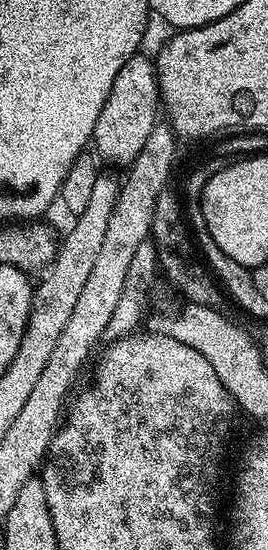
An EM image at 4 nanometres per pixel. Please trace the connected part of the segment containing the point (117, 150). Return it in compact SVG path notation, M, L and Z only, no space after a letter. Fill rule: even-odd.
M145 53L133 55L116 73L116 81L112 81L112 93L108 101L104 101L104 109L100 109L100 117L96 117L96 129L92 140L93 150L99 160L107 159L110 163L129 165L144 149L144 141L148 141L148 133L152 133L154 124L160 119L160 96L158 93L158 72L153 58Z

